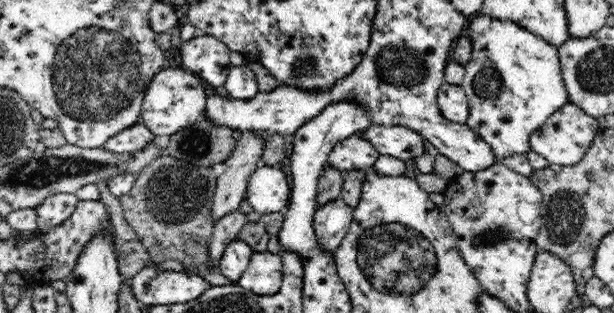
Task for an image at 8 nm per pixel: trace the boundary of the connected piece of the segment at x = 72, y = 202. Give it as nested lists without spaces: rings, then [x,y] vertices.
[[[60,193],[49,196],[37,206],[37,230],[50,230],[62,224],[76,210],[78,197],[76,193]]]

